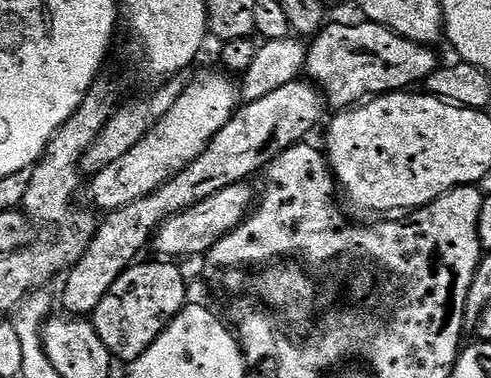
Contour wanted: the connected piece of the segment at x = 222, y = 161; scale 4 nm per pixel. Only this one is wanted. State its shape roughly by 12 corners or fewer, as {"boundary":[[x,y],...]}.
{"boundary":[[308,80],[244,102],[156,191],[103,215],[63,279],[92,315],[164,221],[259,175],[319,124]]}

